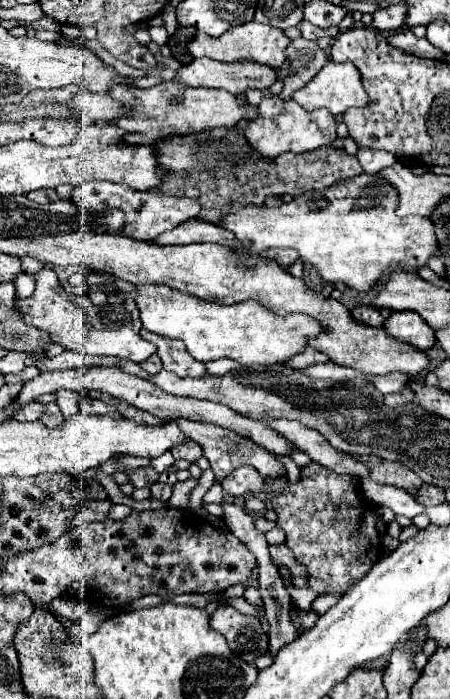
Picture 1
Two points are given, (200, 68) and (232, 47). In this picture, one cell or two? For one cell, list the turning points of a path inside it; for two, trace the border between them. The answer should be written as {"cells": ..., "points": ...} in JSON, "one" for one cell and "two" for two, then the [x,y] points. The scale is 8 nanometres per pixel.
{"cells":"two","points":[[195,58],[207,57],[208,59],[224,63],[233,63],[244,58],[275,67],[276,69]]}

